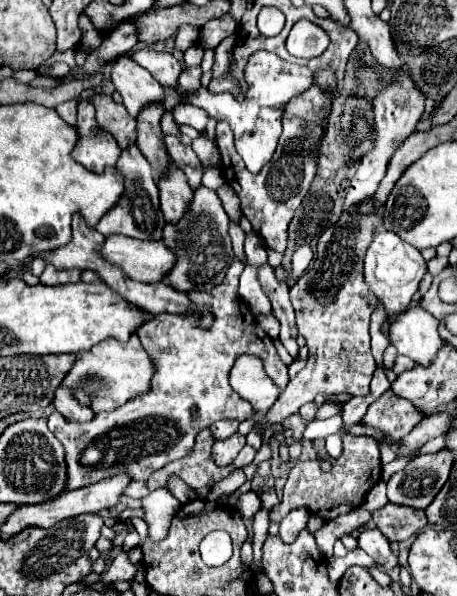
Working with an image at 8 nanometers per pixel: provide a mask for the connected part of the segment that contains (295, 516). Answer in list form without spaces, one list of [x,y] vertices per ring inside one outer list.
[[[294,508],[288,514],[288,530],[280,530],[280,538],[284,542],[292,542],[298,536],[298,532],[306,526],[308,518],[310,518],[310,512],[306,508]]]

